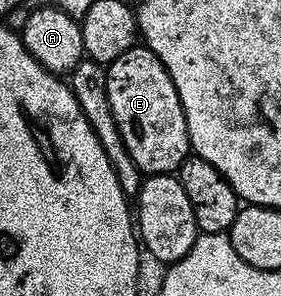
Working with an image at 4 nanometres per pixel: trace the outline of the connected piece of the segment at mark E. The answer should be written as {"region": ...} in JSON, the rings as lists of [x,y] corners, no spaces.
{"region":[[[136,46],[125,50],[121,58],[106,65],[106,70],[109,106],[113,106],[113,118],[117,122],[117,130],[121,130],[121,138],[125,142],[125,150],[129,150],[129,158],[133,158],[140,172],[147,176],[166,176],[178,173],[179,167],[191,152],[191,139],[187,129],[185,110],[177,94],[177,86],[173,86],[173,78],[169,78],[157,54],[150,52],[146,46]]]}

